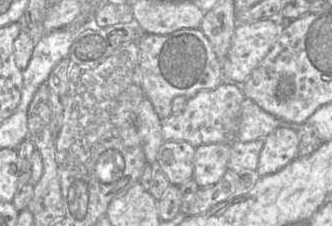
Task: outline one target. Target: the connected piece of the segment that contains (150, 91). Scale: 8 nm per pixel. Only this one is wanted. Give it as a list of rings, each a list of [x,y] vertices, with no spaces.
[[[183,28],[168,35],[144,34],[138,40],[139,67],[142,73],[142,89],[145,97],[152,103],[161,120],[172,114],[172,101],[176,96],[191,98],[199,91],[211,90],[224,82],[222,61],[200,28]]]

